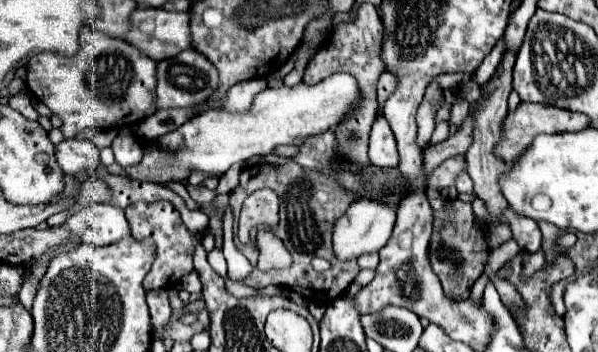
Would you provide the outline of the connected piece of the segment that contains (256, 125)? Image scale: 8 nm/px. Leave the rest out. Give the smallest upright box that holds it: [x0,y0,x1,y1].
[127,73,361,183]

